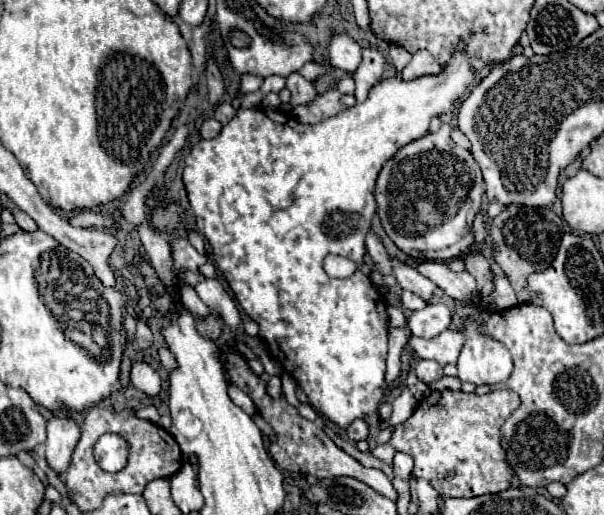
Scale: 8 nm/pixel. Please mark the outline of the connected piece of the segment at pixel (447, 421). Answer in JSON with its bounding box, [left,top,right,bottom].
[390,389,520,497]

